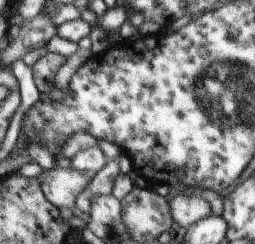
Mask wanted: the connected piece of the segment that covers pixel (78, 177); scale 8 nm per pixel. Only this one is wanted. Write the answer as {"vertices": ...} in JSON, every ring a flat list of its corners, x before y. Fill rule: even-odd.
{"vertices":[[56,167,44,170,36,180,40,182,40,188,48,202,55,208,73,209,76,199,88,186,92,176,92,173,84,173,76,168]]}

